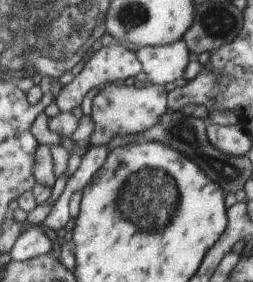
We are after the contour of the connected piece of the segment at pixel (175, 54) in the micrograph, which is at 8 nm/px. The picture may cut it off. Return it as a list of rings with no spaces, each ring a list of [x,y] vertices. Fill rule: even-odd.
[[[183,38],[169,45],[145,47],[143,61],[148,79],[164,86],[179,79],[189,65],[189,50]]]

